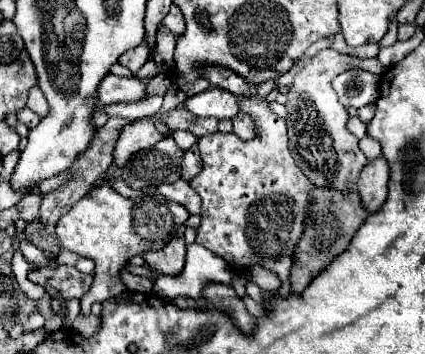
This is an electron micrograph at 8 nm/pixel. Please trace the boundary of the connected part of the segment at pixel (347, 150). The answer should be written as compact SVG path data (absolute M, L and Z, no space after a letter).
M325 48L325 50L317 52L313 58L309 58L303 64L301 72L293 78L293 84L291 84L289 92L287 92L285 108L289 112L289 116L287 116L287 130L289 130L289 140L291 140L291 154L293 154L295 162L297 162L297 166L307 174L307 178L315 186L331 186L331 188L337 188L337 190L351 190L351 188L357 186L357 178L359 178L363 166L367 164L365 154L359 150L357 136L353 136L347 130L347 120L349 120L347 108L337 100L337 94L335 94L335 90L331 86L331 80L337 74L347 72L351 68L368 70L377 76L382 76L386 70L377 58L359 60L359 58L351 56L351 54L341 54L341 52L335 52L333 48Z

